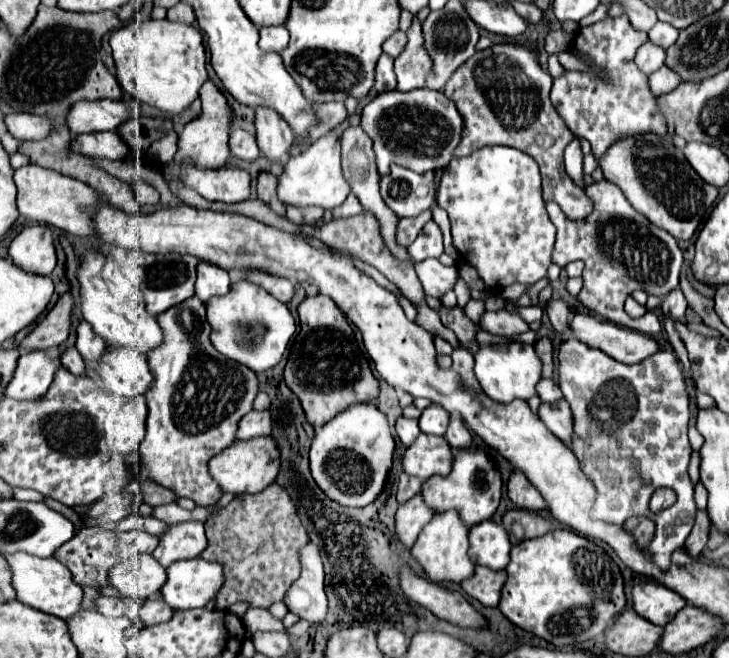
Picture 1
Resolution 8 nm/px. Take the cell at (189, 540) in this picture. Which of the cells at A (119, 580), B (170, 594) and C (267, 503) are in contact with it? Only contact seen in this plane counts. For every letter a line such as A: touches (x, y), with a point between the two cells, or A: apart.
A: touches (159, 562)
B: touches (182, 560)
C: touches (206, 539)

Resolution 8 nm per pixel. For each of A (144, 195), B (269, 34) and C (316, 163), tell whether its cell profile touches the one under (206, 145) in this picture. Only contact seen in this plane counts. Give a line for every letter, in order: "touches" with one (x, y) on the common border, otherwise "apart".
A: apart
B: apart
C: apart

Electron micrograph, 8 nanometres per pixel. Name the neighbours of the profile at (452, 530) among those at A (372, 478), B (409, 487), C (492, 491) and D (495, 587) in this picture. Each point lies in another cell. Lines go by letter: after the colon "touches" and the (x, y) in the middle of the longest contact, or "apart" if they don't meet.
A: apart
B: apart
C: touches (457, 514)
D: touches (469, 577)

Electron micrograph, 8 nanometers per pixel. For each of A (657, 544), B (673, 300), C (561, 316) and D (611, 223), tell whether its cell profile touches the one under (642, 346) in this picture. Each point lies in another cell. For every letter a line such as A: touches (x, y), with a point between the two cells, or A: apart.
A: touches (609, 355)
B: apart
C: touches (570, 323)
D: touches (630, 328)

